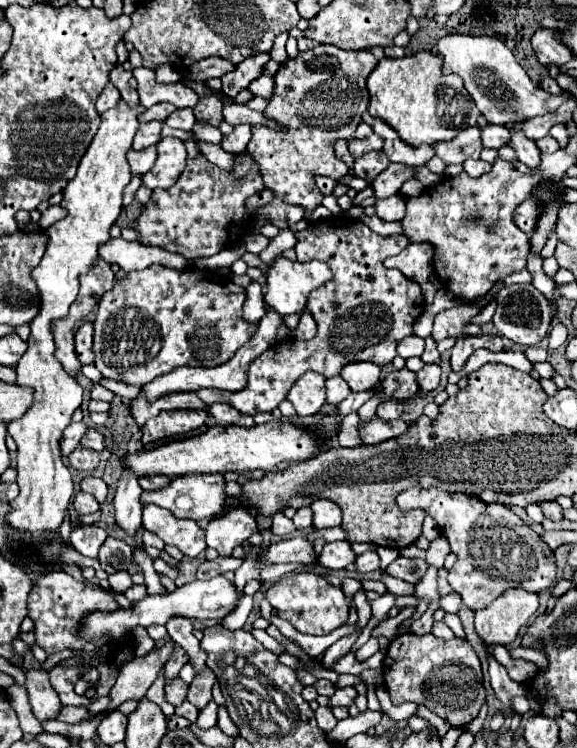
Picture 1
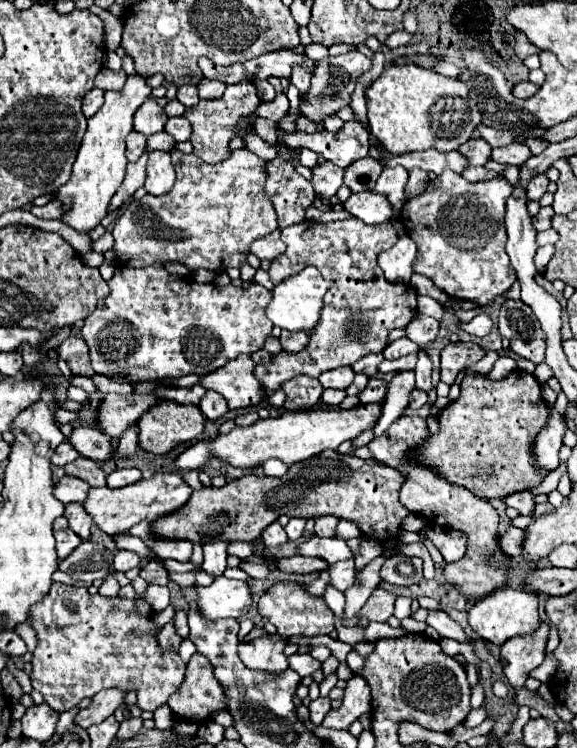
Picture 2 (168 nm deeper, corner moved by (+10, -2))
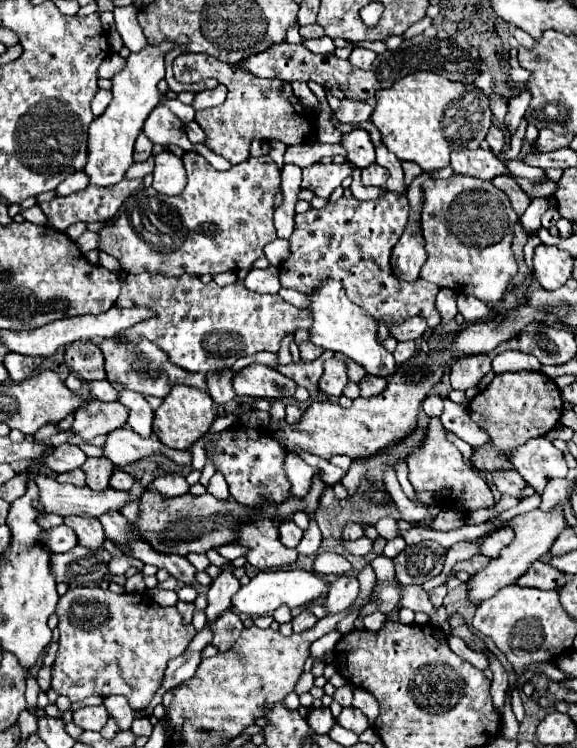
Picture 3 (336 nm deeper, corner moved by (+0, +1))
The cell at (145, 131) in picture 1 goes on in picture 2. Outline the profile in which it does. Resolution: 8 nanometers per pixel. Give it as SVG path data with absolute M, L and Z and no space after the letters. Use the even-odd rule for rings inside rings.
M131 131L127 137L127 161L137 161L147 145L147 137L143 133Z

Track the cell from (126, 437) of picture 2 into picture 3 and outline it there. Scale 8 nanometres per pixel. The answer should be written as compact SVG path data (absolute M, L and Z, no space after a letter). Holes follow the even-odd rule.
M121 390L119 392L119 398L121 398L121 404L127 406L127 410L129 410L127 426L131 430L135 430L139 436L149 438L153 434L153 430L151 430L151 424L153 424L153 408L145 400L145 396L139 394L139 392Z

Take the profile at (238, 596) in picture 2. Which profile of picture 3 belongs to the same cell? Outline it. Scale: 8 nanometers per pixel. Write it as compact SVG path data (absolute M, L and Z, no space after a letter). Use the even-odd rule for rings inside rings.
M301 568L265 570L265 572L259 572L257 576L253 576L247 586L239 588L239 592L233 596L233 608L243 616L257 618L257 616L273 614L283 604L289 606L291 610L301 608L309 602L315 602L317 598L327 596L327 590L329 590L329 582L325 582L315 572L309 572L309 570L301 570Z

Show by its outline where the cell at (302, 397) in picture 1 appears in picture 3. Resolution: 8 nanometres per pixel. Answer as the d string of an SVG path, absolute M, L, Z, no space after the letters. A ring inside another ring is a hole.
M325 350L321 358L318 358L315 362L303 362L303 360L299 360L299 362L291 362L287 366L277 366L277 370L283 376L295 380L297 386L303 386L309 392L313 392L313 390L317 390L317 382L319 382L321 374L323 374L323 362L333 356L333 351Z

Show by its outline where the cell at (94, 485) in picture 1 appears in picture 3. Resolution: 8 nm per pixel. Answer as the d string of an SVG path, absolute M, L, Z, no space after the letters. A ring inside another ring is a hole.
M75 468L71 472L59 474L55 480L57 482L67 482L67 484L73 484L73 486L85 486L85 474L83 474L81 468Z

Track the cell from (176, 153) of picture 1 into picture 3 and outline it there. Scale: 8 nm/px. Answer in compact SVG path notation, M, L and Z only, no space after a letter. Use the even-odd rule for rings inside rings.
M163 150L155 156L155 170L153 170L153 188L165 196L177 196L183 192L185 186L185 170L181 158Z

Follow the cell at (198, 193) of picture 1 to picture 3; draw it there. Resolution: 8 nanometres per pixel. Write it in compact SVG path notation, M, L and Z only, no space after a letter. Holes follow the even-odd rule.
M185 152L183 164L187 170L187 186L179 196L163 196L153 188L141 188L127 202L123 202L119 214L99 230L99 250L121 262L127 274L167 274L167 276L201 276L219 272L237 272L251 268L257 258L263 256L265 244L277 238L273 226L273 200L281 184L281 172L269 156L247 158L235 164L227 172L215 170L201 154Z

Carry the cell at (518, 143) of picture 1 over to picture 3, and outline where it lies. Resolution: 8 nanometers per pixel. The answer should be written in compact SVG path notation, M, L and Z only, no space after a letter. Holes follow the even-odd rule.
M535 198L531 202L531 206L527 208L527 212L519 218L521 228L523 228L525 234L527 234L527 230L539 230L541 228L541 216L545 214L547 208L549 208L549 204L547 204L545 198Z

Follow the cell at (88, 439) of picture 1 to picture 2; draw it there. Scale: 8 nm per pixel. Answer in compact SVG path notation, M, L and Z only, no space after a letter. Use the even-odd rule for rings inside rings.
M63 441L63 443L55 449L55 455L51 457L51 463L63 467L63 465L67 465L69 461L75 461L77 457L79 457L79 453L73 449L73 445L67 443L67 441Z

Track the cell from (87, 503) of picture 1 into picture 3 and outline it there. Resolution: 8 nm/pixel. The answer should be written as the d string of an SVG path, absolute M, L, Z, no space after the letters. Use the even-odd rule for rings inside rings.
M67 516L63 518L63 524L67 524L69 528L75 530L77 536L77 544L79 546L87 546L91 550L97 550L103 546L105 542L105 532L99 520L95 518L79 518L79 516Z

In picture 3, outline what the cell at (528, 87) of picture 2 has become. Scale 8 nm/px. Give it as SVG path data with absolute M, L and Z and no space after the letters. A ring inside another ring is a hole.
M521 92L519 96L513 96L509 100L509 110L507 110L507 116L505 116L505 126L509 128L511 136L515 134L521 118L525 116L525 112L529 108L529 100L531 100L531 94L529 92Z

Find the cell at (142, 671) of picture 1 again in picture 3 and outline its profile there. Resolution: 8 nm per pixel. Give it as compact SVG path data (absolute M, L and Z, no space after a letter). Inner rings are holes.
M85 706L73 712L73 722L83 728L83 730L95 730L99 732L105 722L107 722L109 714L105 710L105 706Z

